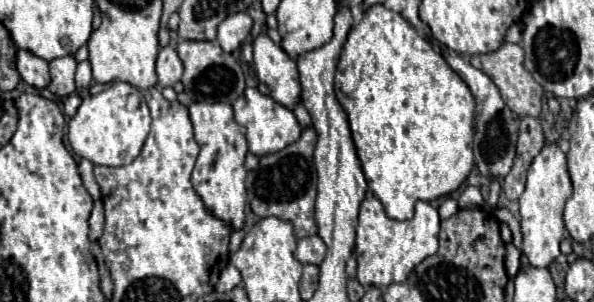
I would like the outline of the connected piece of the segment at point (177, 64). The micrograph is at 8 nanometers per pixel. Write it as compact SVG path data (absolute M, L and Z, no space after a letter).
M166 46L160 50L156 58L156 74L158 74L158 88L174 86L182 78L182 62L174 48Z

